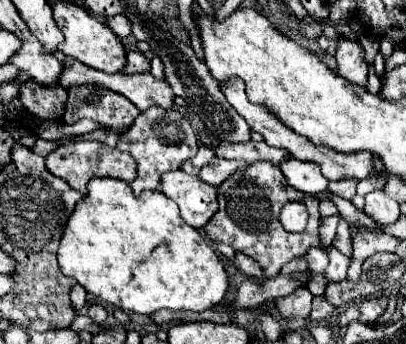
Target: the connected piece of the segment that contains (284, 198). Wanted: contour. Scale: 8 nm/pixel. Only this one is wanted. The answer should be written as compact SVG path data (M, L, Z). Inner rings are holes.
M252 163L240 173L234 173L224 181L224 185L218 185L218 211L214 217L204 225L204 233L210 241L226 243L234 251L244 253L260 263L266 277L274 277L280 273L282 265L288 263L294 257L306 255L310 247L320 247L320 213L318 213L318 197L316 195L304 195L296 189L288 189L284 175L280 169L272 163ZM290 191L292 199L302 201L308 207L310 219L302 233L288 233L278 221L278 213L282 205L290 203Z

